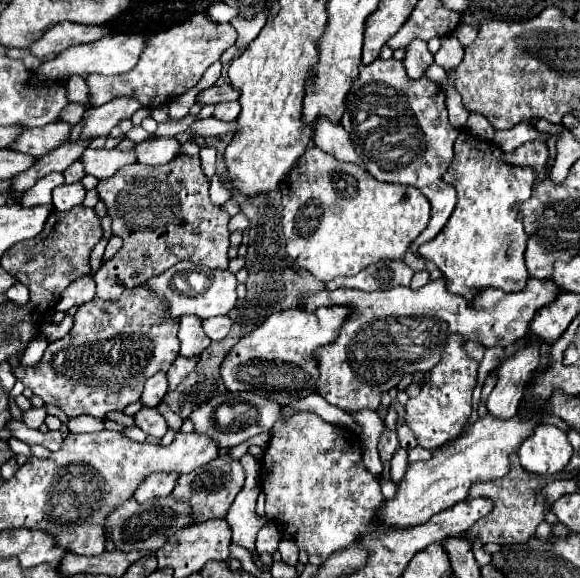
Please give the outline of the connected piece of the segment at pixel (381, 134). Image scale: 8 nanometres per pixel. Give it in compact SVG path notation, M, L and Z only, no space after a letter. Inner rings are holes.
M377 58L373 64L361 66L359 80L353 82L347 96L347 110L341 124L351 134L351 140L373 178L379 182L415 186L431 202L431 220L411 244L413 254L419 254L417 248L433 240L445 228L457 204L455 188L443 182L443 172L447 172L453 160L453 142L459 136L447 120L443 90L425 76L411 80L405 66L395 58Z

